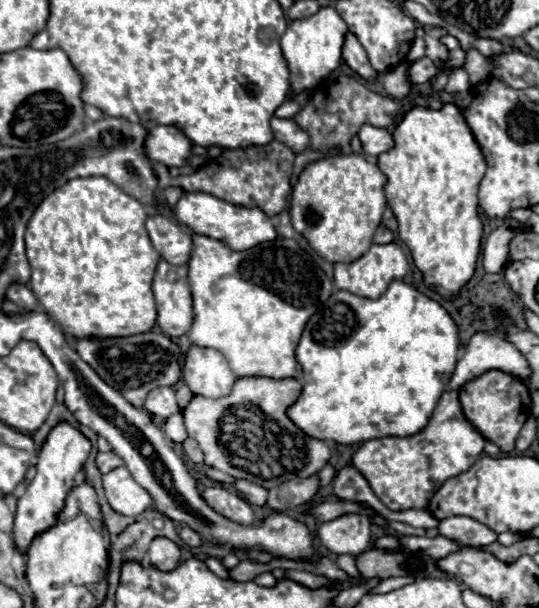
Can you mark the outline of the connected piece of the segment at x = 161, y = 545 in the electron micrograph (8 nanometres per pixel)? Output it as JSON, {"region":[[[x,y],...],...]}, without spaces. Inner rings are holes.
{"region":[[[154,537],[148,547],[148,555],[152,565],[160,571],[172,571],[180,561],[178,545],[166,537]]]}

